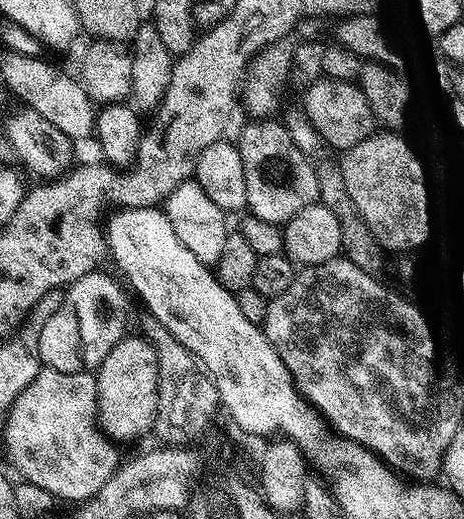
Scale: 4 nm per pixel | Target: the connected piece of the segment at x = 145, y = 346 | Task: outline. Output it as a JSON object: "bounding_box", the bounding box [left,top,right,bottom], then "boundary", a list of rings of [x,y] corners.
{"bounding_box":[97,336,157,443],"boundary":[[[126,336],[121,339],[111,352],[107,352],[107,360],[97,367],[97,416],[101,429],[110,438],[120,443],[140,434],[149,434],[153,428],[153,417],[157,415],[157,353],[153,343],[144,336],[132,338]]]}

